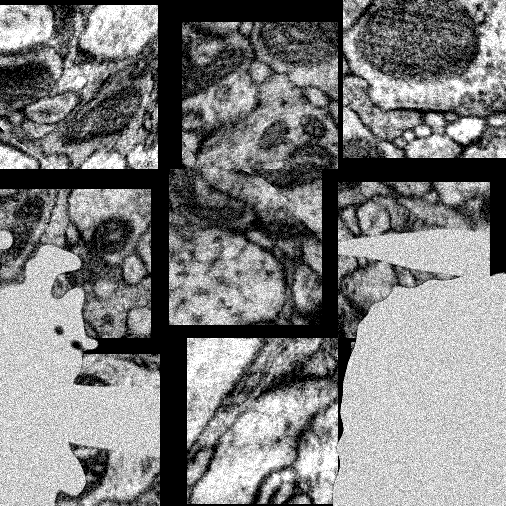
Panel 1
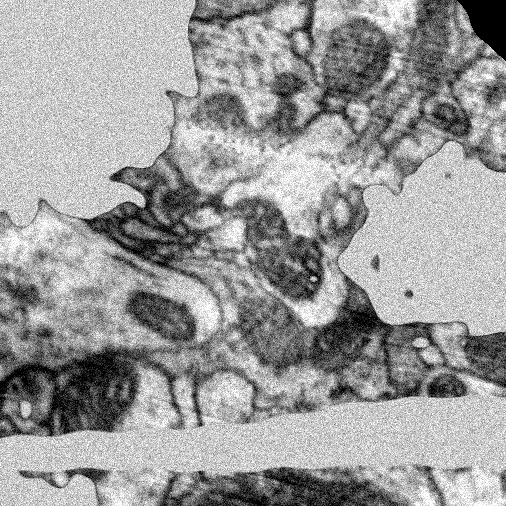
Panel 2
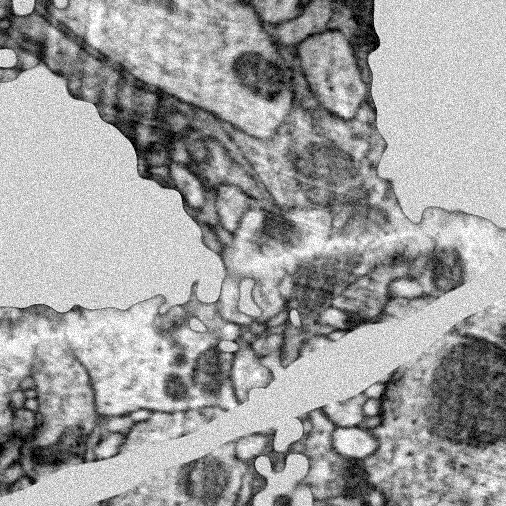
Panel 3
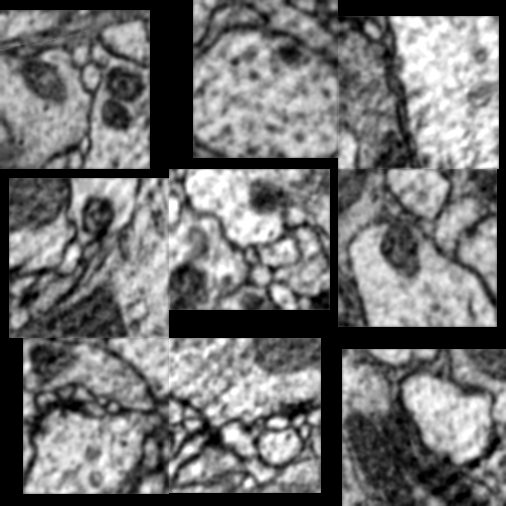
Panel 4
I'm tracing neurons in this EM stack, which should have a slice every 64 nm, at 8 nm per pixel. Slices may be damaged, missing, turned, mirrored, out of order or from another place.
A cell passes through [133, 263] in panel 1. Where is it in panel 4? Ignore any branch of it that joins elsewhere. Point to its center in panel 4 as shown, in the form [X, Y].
[73, 255]

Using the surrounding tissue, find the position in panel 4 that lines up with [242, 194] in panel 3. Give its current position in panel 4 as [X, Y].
[300, 248]

